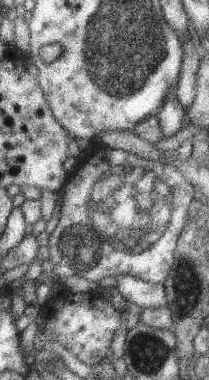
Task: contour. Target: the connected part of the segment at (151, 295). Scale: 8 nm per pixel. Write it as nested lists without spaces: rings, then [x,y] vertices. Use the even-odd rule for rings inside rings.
[[[135,275],[115,277],[116,288],[121,291],[124,299],[141,307],[168,307],[169,299],[163,284],[156,285],[143,281]]]

